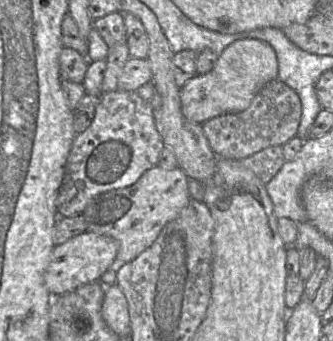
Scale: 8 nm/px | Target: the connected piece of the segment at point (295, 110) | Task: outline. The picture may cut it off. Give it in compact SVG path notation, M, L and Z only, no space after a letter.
M276 78L259 90L246 110L209 119L202 124L202 129L217 157L242 160L270 146L283 146L295 137L301 114L299 95Z

